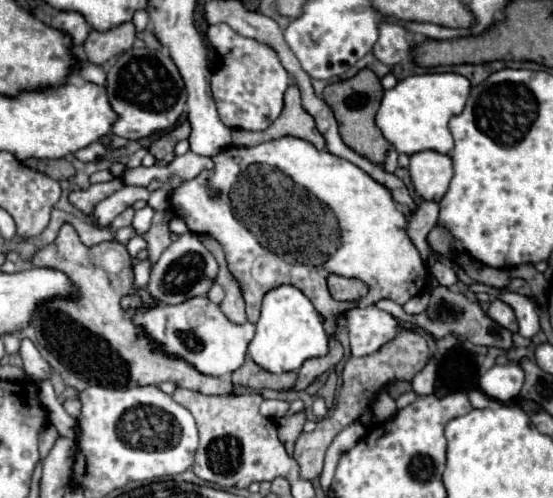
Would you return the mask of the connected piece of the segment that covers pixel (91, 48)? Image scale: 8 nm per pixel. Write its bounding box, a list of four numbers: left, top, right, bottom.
[83,23,135,65]

